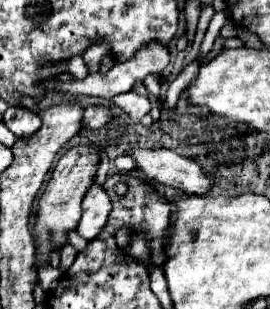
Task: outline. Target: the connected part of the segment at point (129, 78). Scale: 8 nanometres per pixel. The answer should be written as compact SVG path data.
M151 42L147 46L143 46L133 58L125 60L125 62L115 62L113 68L109 72L97 72L97 74L89 74L83 80L69 80L69 82L59 82L57 84L57 92L69 94L69 96L99 96L103 100L113 100L113 96L129 92L133 88L135 82L141 82L147 74L159 74L165 70L165 66L169 64L169 50L167 46L159 44L159 42Z

